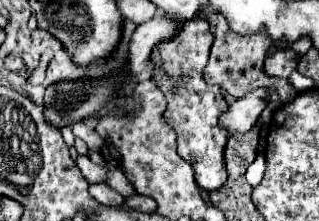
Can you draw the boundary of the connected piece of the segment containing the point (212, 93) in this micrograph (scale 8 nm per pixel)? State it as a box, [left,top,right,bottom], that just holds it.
[152,18,228,190]

